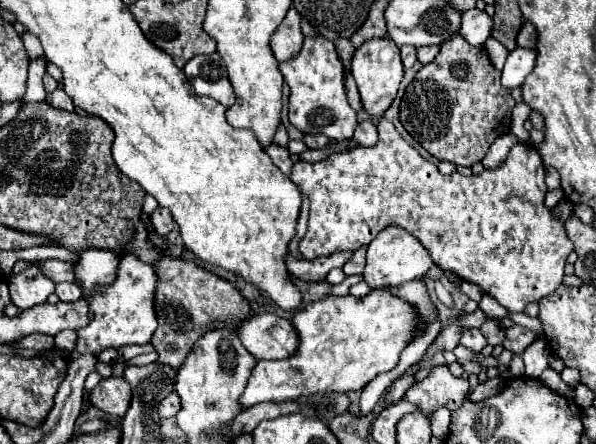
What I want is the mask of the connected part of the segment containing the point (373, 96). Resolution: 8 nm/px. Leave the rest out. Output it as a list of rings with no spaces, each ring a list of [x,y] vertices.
[[[386,36],[366,40],[352,56],[352,76],[356,78],[364,110],[372,116],[382,116],[384,110],[392,104],[398,92],[402,74],[404,74],[404,66],[400,60],[400,48],[394,42],[386,40]]]

